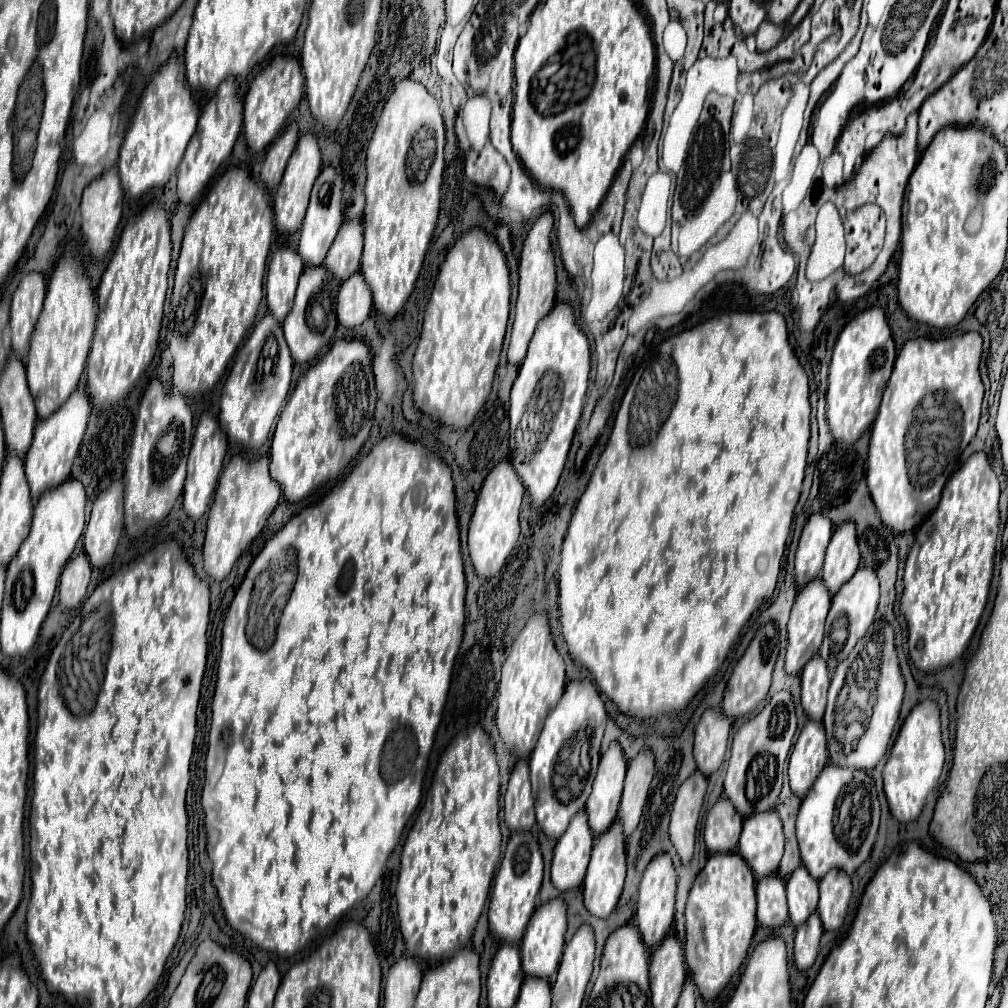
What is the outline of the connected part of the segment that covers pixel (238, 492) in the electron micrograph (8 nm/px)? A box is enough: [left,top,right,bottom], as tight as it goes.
[203,456,281,582]

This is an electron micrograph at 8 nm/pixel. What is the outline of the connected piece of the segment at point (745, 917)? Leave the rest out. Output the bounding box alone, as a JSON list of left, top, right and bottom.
[685,854,757,1000]

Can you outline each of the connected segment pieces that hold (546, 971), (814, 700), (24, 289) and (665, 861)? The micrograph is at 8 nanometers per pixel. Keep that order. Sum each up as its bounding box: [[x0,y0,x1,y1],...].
[[521,898,567,978],[801,654,831,722],[9,272,45,356],[635,854,677,948]]

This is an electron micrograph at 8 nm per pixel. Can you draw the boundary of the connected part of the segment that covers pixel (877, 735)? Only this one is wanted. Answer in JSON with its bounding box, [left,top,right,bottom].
[845,622,905,770]

